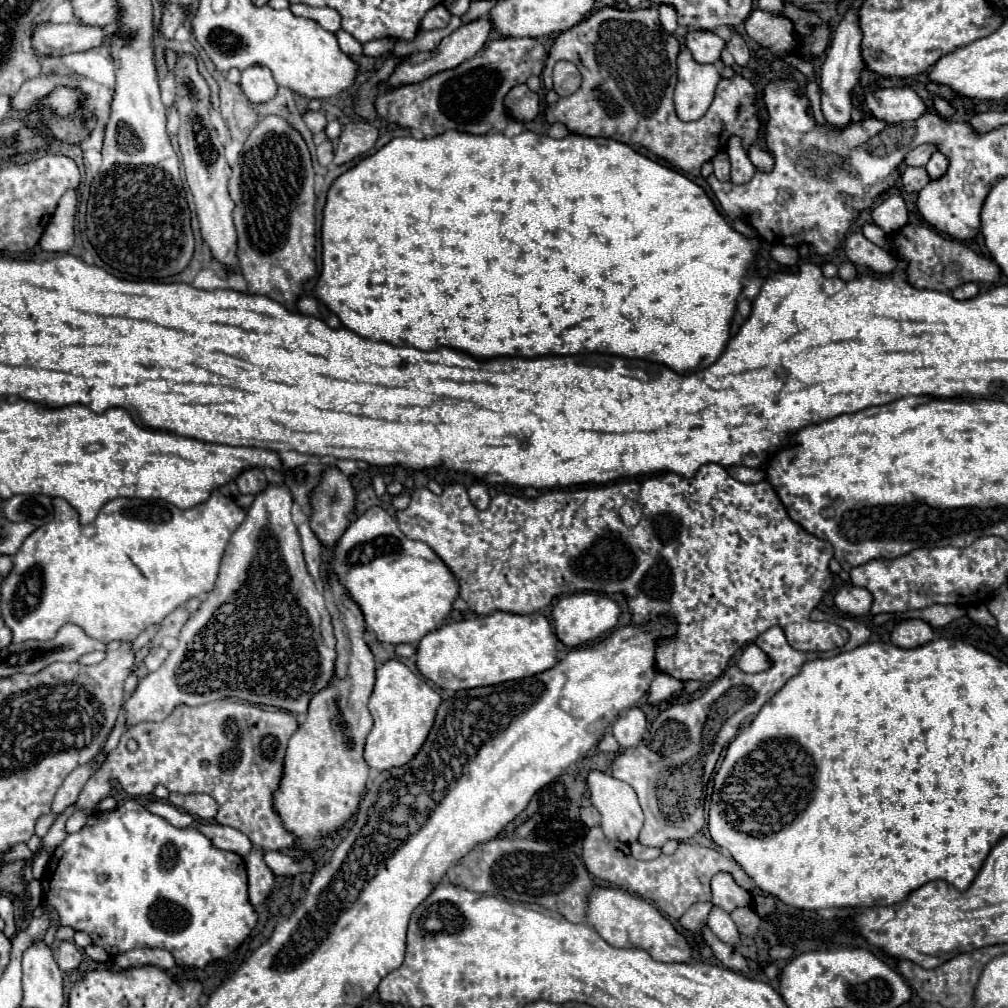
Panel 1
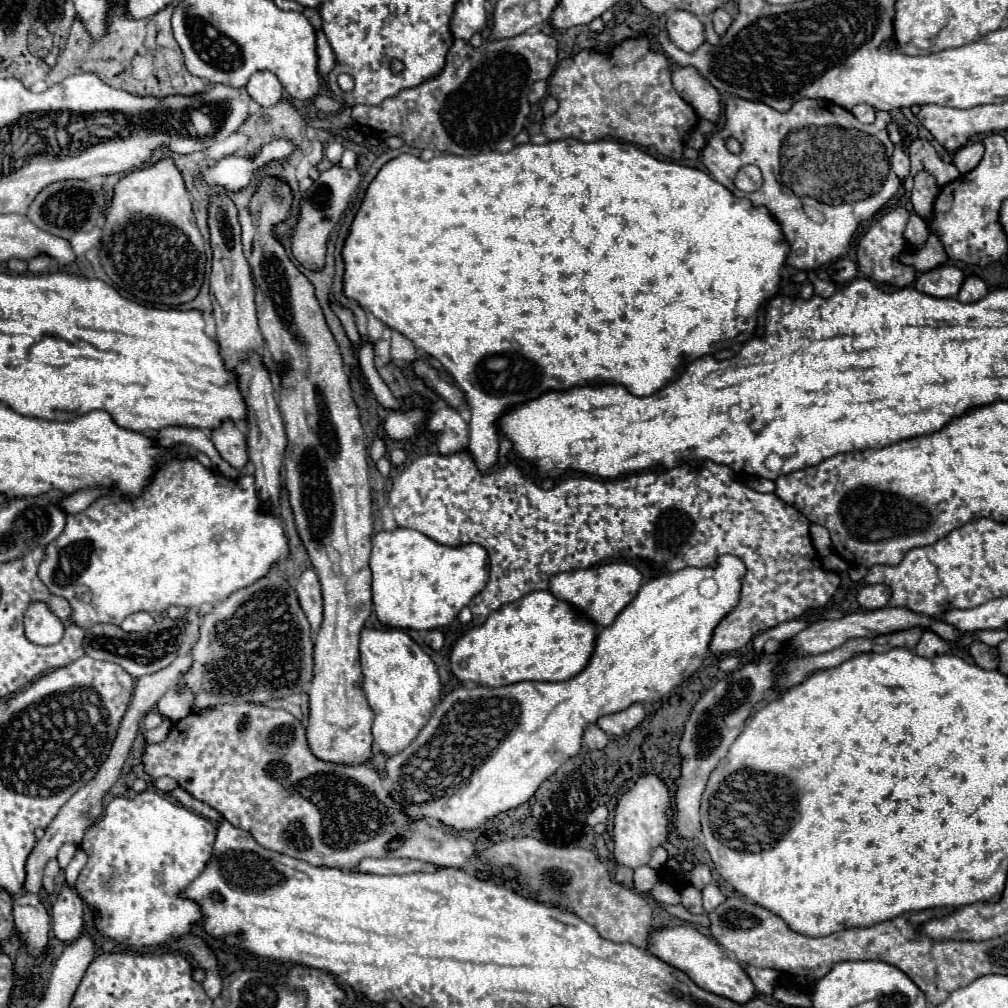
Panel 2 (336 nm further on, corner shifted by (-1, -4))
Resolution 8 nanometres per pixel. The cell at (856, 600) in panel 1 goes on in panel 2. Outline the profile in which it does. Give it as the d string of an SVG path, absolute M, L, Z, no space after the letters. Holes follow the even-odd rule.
M866 585L856 595L860 607L864 609L880 609L888 605L890 599L890 587L886 585Z

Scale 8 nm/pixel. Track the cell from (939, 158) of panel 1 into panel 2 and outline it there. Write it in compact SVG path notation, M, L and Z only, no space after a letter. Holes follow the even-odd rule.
M970 141L970 143L966 143L964 147L960 147L960 149L954 153L952 163L954 163L956 169L964 175L964 173L972 171L972 169L980 163L982 151L984 151L984 147L982 147L980 141Z

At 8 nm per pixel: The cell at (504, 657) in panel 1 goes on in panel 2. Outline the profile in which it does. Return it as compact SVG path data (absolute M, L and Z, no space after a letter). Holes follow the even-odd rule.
M550 591L528 593L514 603L506 603L492 611L484 625L464 633L450 651L450 669L462 683L476 683L482 687L502 687L518 681L566 681L578 675L594 649L596 625L574 611L568 603L558 601Z

